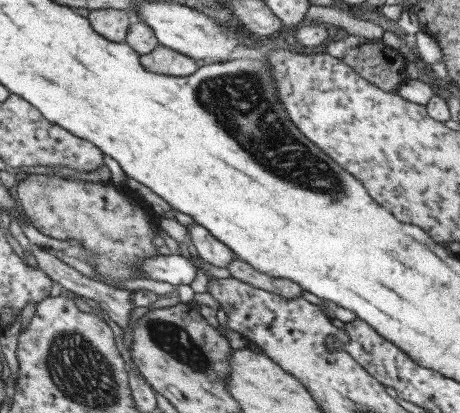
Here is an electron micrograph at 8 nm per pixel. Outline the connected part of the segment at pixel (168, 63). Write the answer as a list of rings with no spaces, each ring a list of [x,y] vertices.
[[[158,44],[150,53],[139,56],[140,66],[160,75],[184,77],[197,71],[199,63]]]

